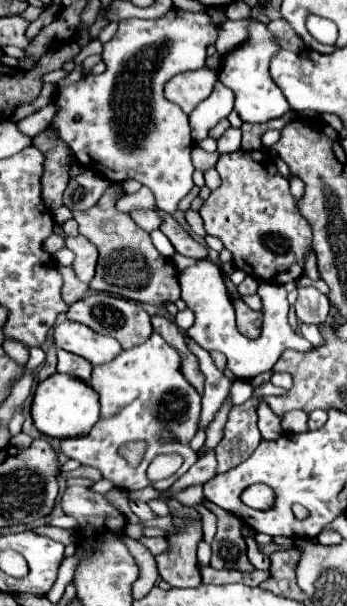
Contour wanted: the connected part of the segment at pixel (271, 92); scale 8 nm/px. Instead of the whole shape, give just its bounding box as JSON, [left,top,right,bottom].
[219,19,289,123]

